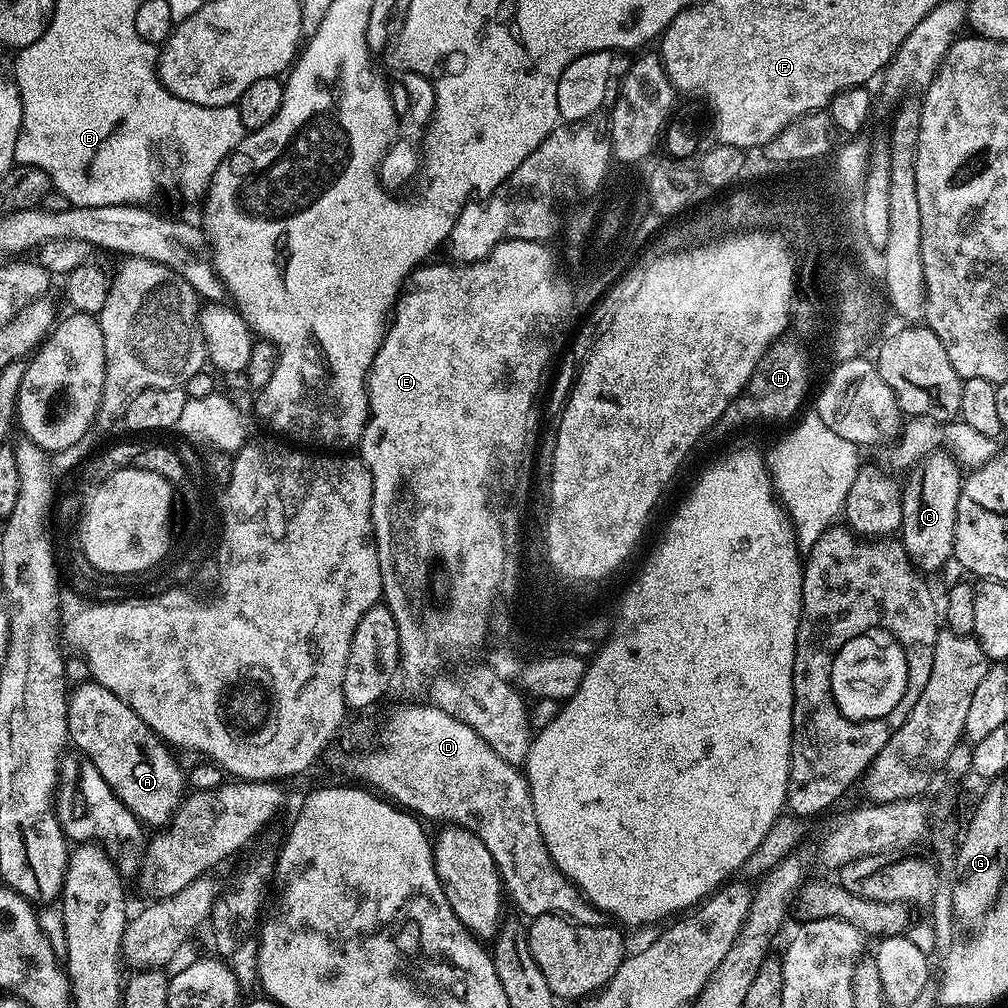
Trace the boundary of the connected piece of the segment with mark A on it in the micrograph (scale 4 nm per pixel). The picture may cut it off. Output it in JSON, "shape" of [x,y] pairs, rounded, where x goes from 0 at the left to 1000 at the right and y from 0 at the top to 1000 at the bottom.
{"shape":[[[86,677],[78,680],[67,691],[67,732],[68,735],[95,761],[95,766],[102,777],[113,784],[113,788],[127,801],[139,816],[144,819],[150,817],[166,818],[180,805],[181,795],[184,793],[185,766],[179,763],[174,754],[172,743],[156,730],[117,688],[105,685],[100,679]]]}

